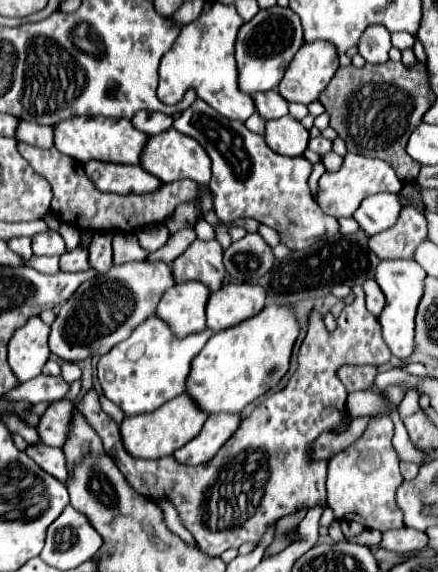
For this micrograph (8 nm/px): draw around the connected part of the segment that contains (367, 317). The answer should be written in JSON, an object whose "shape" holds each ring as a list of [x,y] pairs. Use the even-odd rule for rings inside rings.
{"shape":[[[354,286],[354,290],[356,298],[342,310],[334,332],[326,330],[318,310],[310,312],[308,332],[298,352],[298,368],[286,388],[260,402],[206,464],[184,466],[172,456],[158,460],[132,458],[122,446],[118,424],[100,408],[94,390],[76,404],[76,408],[88,418],[88,424],[92,424],[102,438],[106,454],[116,462],[128,484],[138,494],[146,496],[154,504],[170,500],[182,522],[198,522],[200,550],[208,556],[220,556],[224,550],[238,548],[244,542],[258,544],[272,524],[298,510],[310,510],[312,506],[326,508],[324,460],[314,460],[310,448],[322,432],[342,434],[348,430],[344,422],[348,416],[344,406],[346,392],[336,372],[344,364],[382,366],[392,358],[382,340],[378,318],[366,308],[362,288]],[[228,504],[250,504],[250,510],[228,512]]]}

